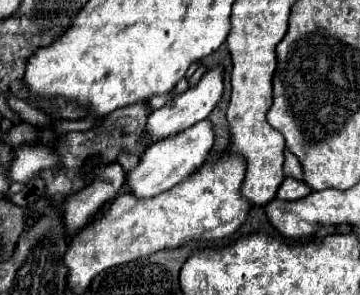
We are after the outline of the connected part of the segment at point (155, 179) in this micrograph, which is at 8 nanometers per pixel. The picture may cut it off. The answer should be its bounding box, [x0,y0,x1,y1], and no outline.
[126,118,214,200]

